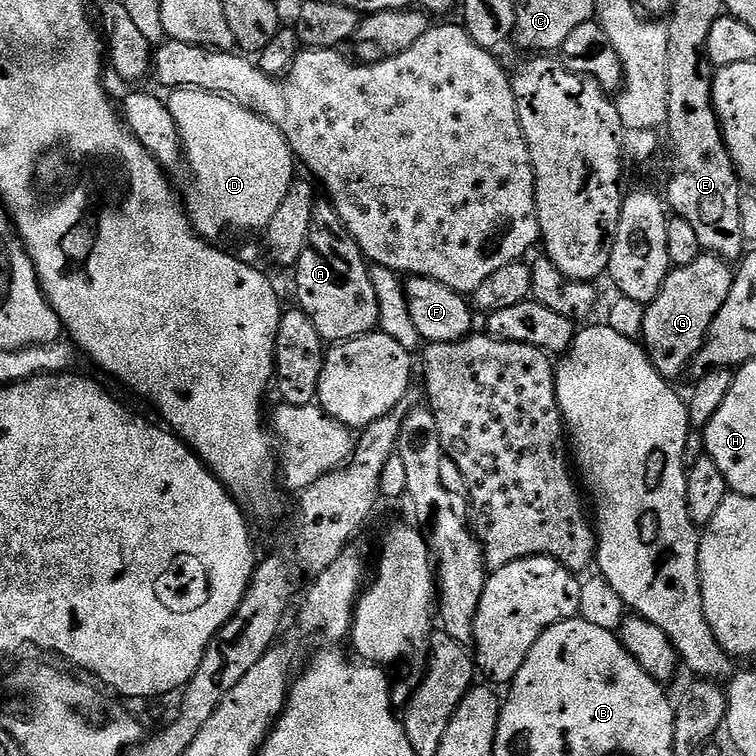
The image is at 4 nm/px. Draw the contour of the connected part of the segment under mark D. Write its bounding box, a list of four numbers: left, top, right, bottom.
[166,88,294,242]

